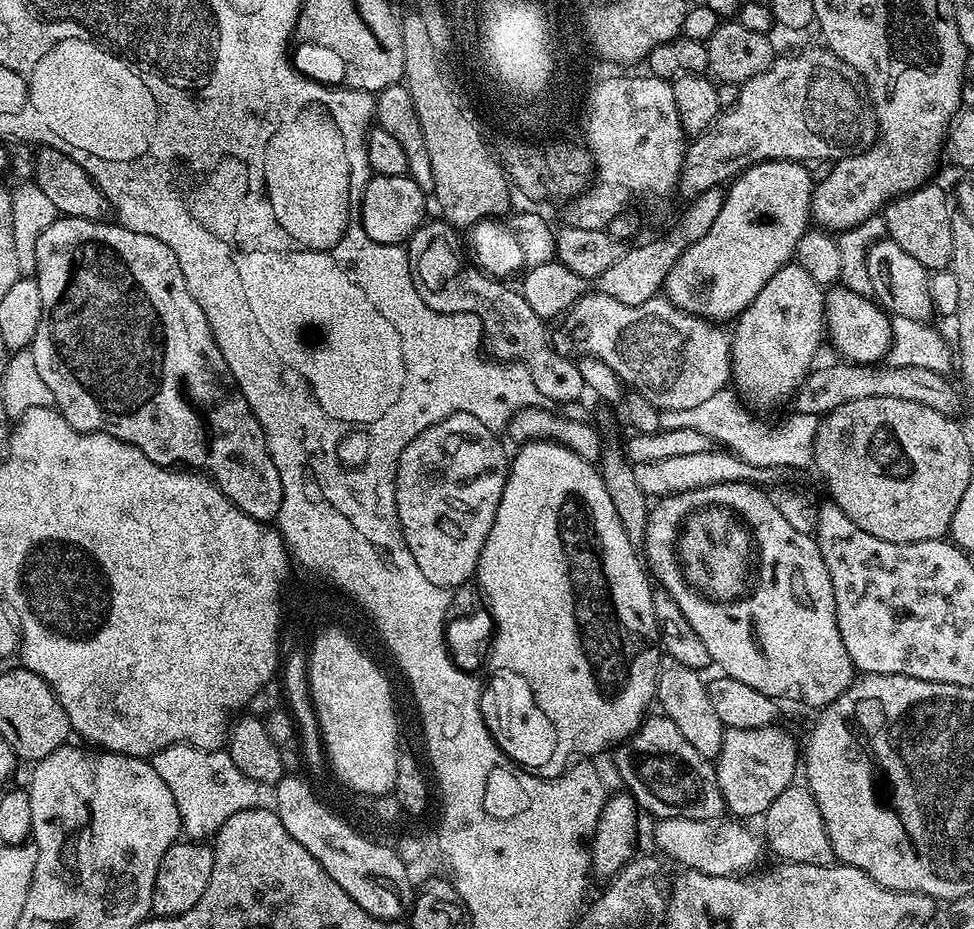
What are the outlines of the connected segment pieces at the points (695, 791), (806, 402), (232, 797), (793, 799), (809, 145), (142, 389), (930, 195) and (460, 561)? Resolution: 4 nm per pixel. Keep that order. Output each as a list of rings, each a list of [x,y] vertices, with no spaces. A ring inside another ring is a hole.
[[[663,714],[649,715],[641,722],[640,727],[632,732],[630,738],[615,745],[611,753],[612,760],[616,763],[616,772],[620,775],[623,786],[637,805],[648,812],[653,812],[653,817],[663,818],[666,816],[689,816],[695,820],[714,820],[725,815],[724,799],[716,785],[716,769],[713,761],[708,760],[670,722],[670,718]]]
[[[851,362],[839,363],[832,364],[829,368],[817,367],[809,372],[794,393],[795,411],[823,418],[838,406],[867,396],[902,398],[910,402],[925,404],[945,414],[951,413],[953,411],[951,408],[956,404],[956,392],[944,381],[947,379],[941,373],[921,368],[893,368]]]
[[[174,744],[156,753],[154,767],[162,782],[170,786],[170,794],[174,794],[182,832],[189,840],[207,841],[215,837],[226,818],[247,808],[257,807],[259,800],[256,799],[260,796],[261,785],[242,774],[227,751],[201,750],[191,748],[188,744]]]
[[[793,786],[782,790],[774,802],[764,811],[762,817],[762,836],[767,847],[781,856],[788,864],[809,864],[822,866],[833,863],[830,838],[826,834],[826,822],[822,822],[822,810],[818,810],[818,802],[814,802],[812,791],[807,786]]]
[[[823,46],[817,48],[804,48],[801,52],[796,52],[793,56],[777,55],[772,61],[772,65],[766,70],[762,70],[762,74],[758,74],[754,78],[744,81],[740,85],[740,93],[733,104],[727,105],[721,111],[720,115],[710,125],[708,129],[695,137],[684,149],[684,165],[680,168],[680,178],[678,181],[679,195],[685,198],[693,198],[702,194],[707,188],[717,188],[725,185],[728,181],[741,175],[744,169],[751,168],[753,164],[758,164],[762,160],[794,160],[797,162],[835,162],[843,160],[853,150],[861,147],[860,139],[864,136],[864,124],[860,121],[860,115],[866,112],[866,96],[862,91],[862,81],[858,73],[850,66],[846,66],[846,62],[842,62],[842,58],[838,58],[834,53],[828,51]]]
[[[60,216],[50,226],[46,226],[46,230],[42,230],[42,238],[38,238],[36,243],[34,275],[38,290],[42,290],[42,318],[38,322],[30,351],[35,365],[38,366],[38,374],[42,374],[42,382],[46,382],[46,386],[50,386],[50,394],[54,394],[55,407],[66,418],[66,422],[74,426],[74,430],[110,434],[122,442],[133,444],[155,464],[199,470],[213,484],[218,485],[222,494],[226,494],[226,498],[234,502],[234,506],[238,506],[250,518],[261,522],[275,521],[282,506],[282,478],[278,478],[278,466],[274,466],[274,458],[270,458],[270,450],[266,446],[266,438],[258,418],[254,418],[246,398],[232,380],[214,334],[206,322],[206,314],[202,314],[202,306],[194,302],[186,286],[186,278],[182,278],[182,266],[178,266],[174,250],[170,250],[166,242],[158,242],[158,238],[150,234],[130,230],[120,222],[108,223],[107,219],[87,220],[77,216]]]
[[[929,182],[895,196],[882,209],[887,239],[902,246],[902,250],[906,250],[910,258],[922,262],[922,266],[932,274],[945,271],[952,263],[951,218],[954,212],[952,208],[948,209],[948,200],[950,204],[949,193],[947,196],[936,182]]]
[[[456,412],[422,430],[422,434],[418,434],[418,438],[400,452],[396,471],[396,505],[402,534],[406,538],[406,546],[410,546],[410,554],[414,554],[414,562],[418,562],[422,574],[426,574],[434,586],[455,590],[476,576],[482,546],[494,526],[502,490],[508,481],[510,452],[504,449],[500,439],[497,433],[482,426],[474,414]]]

